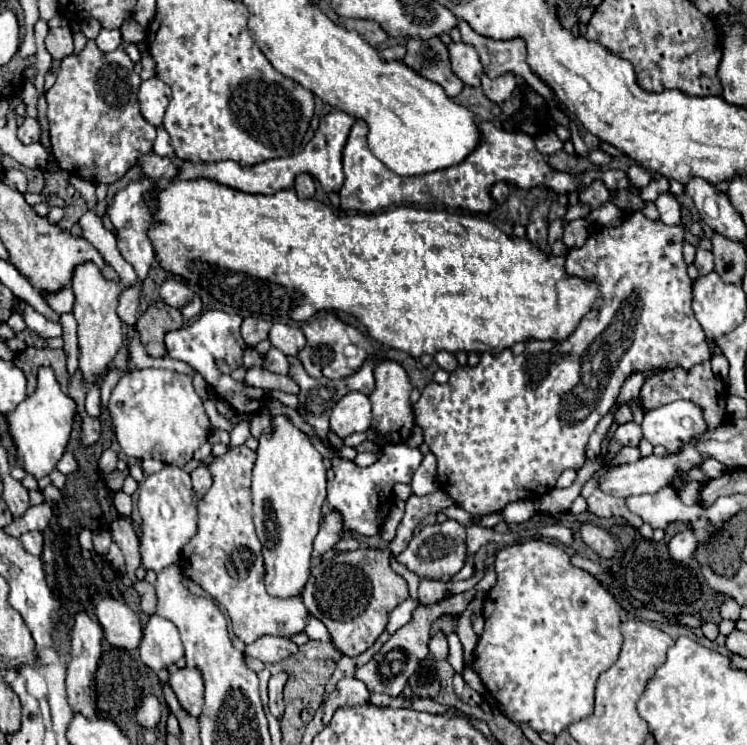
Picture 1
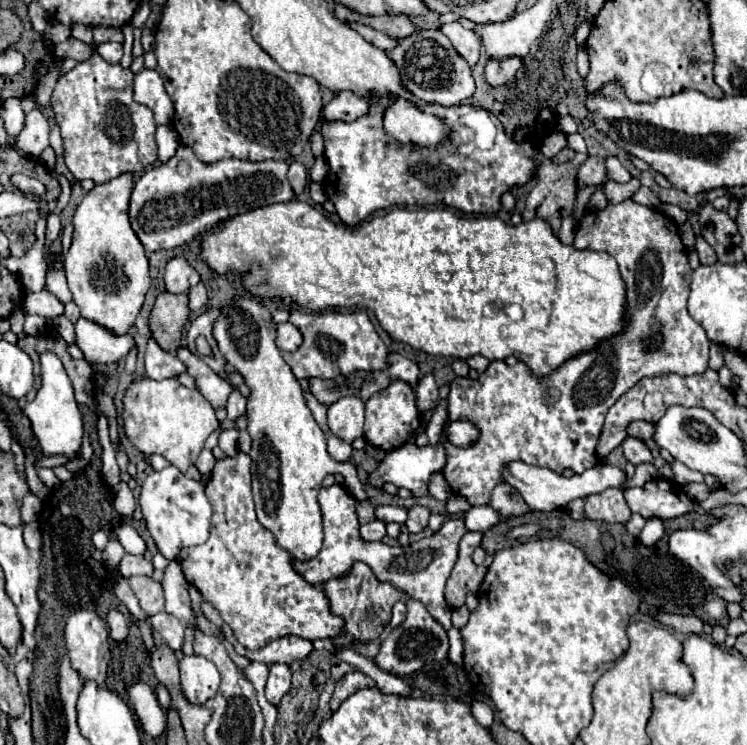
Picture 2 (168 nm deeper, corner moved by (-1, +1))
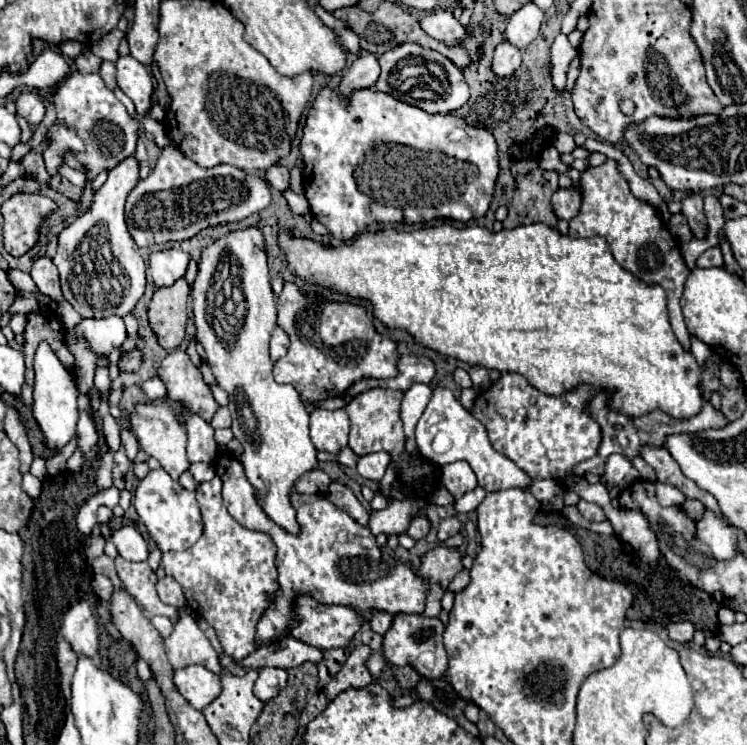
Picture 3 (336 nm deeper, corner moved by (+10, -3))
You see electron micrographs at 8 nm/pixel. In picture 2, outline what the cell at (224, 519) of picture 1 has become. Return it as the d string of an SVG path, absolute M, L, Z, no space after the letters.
M239 452L235 458L223 458L215 464L211 480L205 486L213 506L211 536L205 544L183 548L179 564L189 584L217 608L231 626L237 642L247 650L259 650L281 636L301 636L307 640L333 638L343 634L343 618L331 612L321 586L307 584L291 566L291 556L275 544L275 536L257 520L251 498L251 458Z

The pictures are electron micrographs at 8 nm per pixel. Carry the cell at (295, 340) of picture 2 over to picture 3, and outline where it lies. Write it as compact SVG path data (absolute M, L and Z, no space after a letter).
M276 328L272 332L272 338L270 338L270 358L272 358L272 362L282 358L288 352L288 346L290 346L288 334L282 328Z

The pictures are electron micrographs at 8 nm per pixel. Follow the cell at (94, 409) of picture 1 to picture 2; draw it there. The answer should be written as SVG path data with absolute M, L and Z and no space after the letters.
M79 318L75 322L75 334L77 334L77 346L83 350L87 362L113 364L119 358L125 358L135 344L131 332L115 336L111 330L87 318Z

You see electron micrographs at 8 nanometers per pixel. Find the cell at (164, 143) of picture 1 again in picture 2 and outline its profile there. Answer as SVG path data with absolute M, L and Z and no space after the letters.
M157 126L155 138L157 138L157 148L159 148L157 150L159 160L167 162L175 154L175 150L179 146L179 134L175 132L173 126Z

